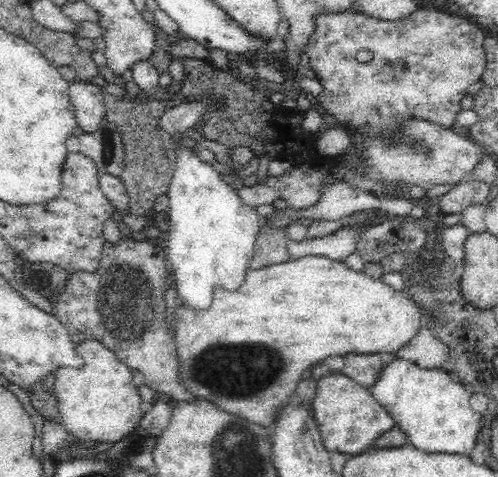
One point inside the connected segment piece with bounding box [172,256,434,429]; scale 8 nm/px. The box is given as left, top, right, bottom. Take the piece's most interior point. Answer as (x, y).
(245, 354)

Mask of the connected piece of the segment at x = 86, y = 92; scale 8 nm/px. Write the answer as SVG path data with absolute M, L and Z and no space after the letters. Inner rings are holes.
M76 81L69 87L69 98L77 126L84 133L94 133L106 116L106 103L101 88Z

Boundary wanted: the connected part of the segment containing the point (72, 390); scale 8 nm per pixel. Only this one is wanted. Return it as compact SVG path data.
M88 339L75 344L75 350L83 359L83 365L80 368L62 367L54 372L53 391L58 399L62 426L71 438L88 444L116 443L134 430L142 418L140 393L132 383L132 370L97 340Z

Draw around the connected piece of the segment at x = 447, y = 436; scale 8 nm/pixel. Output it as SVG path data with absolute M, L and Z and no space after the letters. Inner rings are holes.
M395 359L382 366L370 391L376 402L396 421L410 446L430 453L470 457L482 426L482 414L470 407L471 392L466 386L454 382L443 369L426 369L413 362Z

